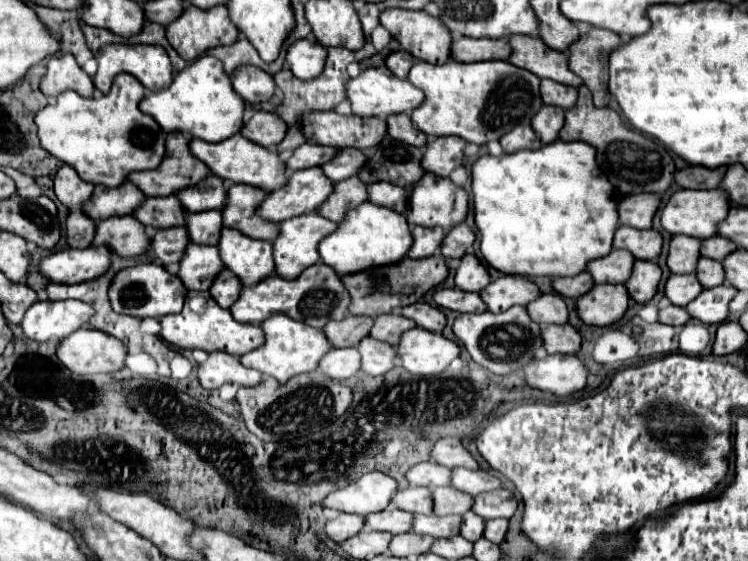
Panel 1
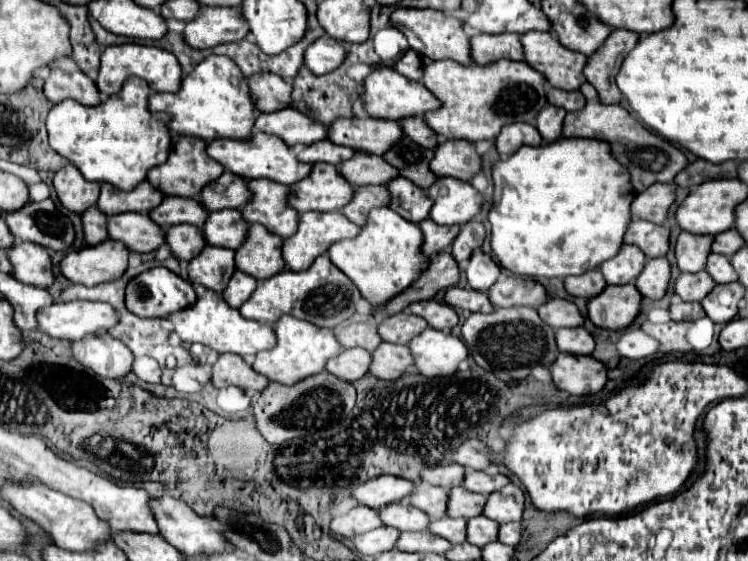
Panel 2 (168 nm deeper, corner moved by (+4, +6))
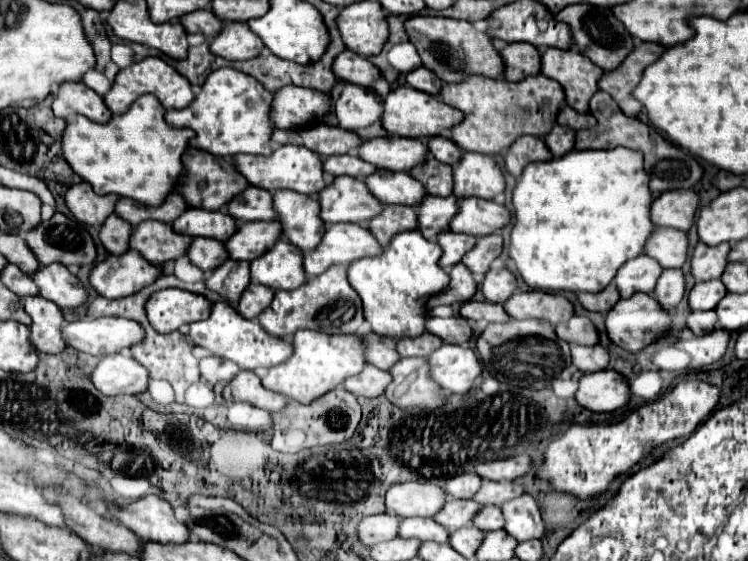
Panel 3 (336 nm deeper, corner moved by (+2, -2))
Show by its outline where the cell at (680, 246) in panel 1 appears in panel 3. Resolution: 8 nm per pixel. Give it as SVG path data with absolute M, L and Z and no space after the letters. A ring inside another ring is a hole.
M698 243L692 255L692 275L696 281L710 281L720 279L726 263L728 263L730 243L720 243L716 247Z

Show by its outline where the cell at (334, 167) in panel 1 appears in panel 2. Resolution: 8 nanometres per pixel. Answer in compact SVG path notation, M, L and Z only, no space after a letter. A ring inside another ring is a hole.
M356 151L352 159L340 163L340 175L344 175L350 185L386 185L390 179L398 177L396 169L382 157L362 151Z

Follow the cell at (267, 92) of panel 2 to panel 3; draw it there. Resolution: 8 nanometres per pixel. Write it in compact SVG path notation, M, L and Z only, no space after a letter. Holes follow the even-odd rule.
M282 87L272 101L272 123L276 127L304 127L330 113L326 93L302 87Z

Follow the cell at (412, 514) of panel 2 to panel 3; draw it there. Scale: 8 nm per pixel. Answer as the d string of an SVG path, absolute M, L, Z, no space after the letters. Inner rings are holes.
M410 517L402 519L400 523L400 537L416 537L420 541L436 541L436 543L448 543L450 531L436 523L434 519L424 517Z

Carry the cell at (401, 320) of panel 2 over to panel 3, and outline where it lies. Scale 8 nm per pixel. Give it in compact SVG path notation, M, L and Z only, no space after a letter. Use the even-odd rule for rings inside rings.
M424 333L414 339L398 339L398 353L400 357L430 357L434 349L442 345L442 339L438 339L432 333Z

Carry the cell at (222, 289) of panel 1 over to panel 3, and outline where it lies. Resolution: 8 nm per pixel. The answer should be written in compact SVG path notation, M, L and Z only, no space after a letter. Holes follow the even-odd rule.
M250 283L250 287L244 291L244 295L242 295L236 309L246 319L256 319L270 305L272 297L274 297L274 291L270 287Z

